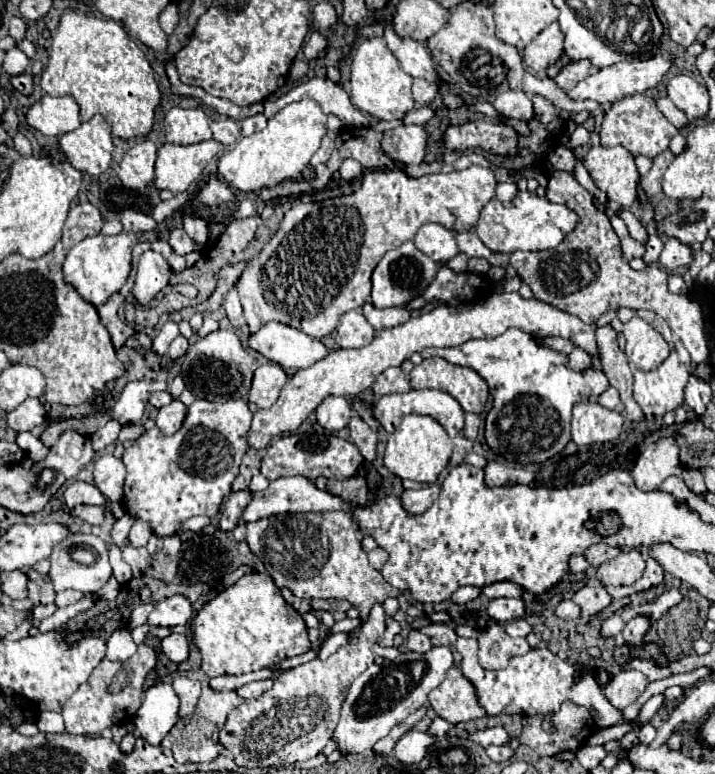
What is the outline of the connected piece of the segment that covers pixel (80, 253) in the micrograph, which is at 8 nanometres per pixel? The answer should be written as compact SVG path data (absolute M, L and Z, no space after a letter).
M119 233L119 235L95 235L79 241L69 253L63 263L63 277L65 283L73 285L73 289L91 305L103 305L107 299L117 293L131 271L131 251L133 251L133 241L129 235Z

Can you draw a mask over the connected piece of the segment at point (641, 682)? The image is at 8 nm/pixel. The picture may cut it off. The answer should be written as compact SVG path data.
M623 669L609 685L605 685L605 697L617 709L631 705L647 687L647 677L641 671Z

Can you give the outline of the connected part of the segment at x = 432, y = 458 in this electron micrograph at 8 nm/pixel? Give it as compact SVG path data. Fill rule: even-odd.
M407 415L397 427L397 431L389 435L383 460L385 467L401 479L411 479L419 483L435 483L439 473L449 463L451 449L453 449L453 443L447 431L435 419L429 419L423 415Z

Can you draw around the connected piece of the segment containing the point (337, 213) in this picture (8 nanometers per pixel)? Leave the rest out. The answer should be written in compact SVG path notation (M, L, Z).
M467 150L462 152L452 164L441 161L441 163L445 163L445 165L451 165L451 167L453 167L451 171L445 171L445 173L439 173L439 175L423 175L423 177L419 177L419 179L413 179L413 177L409 177L405 171L399 171L399 169L397 169L397 171L367 171L367 173L363 175L363 185L361 185L361 189L355 191L353 195L335 197L335 199L327 199L327 201L321 201L321 203L299 203L299 205L291 207L291 211L285 213L285 217L283 217L283 221L281 221L281 227L279 227L279 231L275 233L275 237L263 247L263 251L261 251L257 257L253 257L253 259L247 263L243 275L241 275L239 281L237 281L237 291L239 291L241 305L243 305L243 317L245 317L247 325L249 325L249 331L255 333L255 331L259 331L265 323L269 323L269 321L279 321L279 323L285 323L285 325L289 325L289 327L295 327L295 329L299 329L299 331L311 335L311 337L325 337L325 335L329 335L329 333L337 327L339 317L341 317L343 313L347 313L347 311L351 311L351 309L357 309L357 307L365 305L365 303L369 301L369 297L371 297L371 271L375 269L375 265L379 263L379 259L381 259L389 249L397 249L401 243L413 241L413 237L415 237L415 233L417 233L417 229L419 229L421 225L425 225L425 223L439 223L439 225L443 225L445 229L457 231L457 233L473 229L473 227L477 225L477 219L479 219L481 209L493 199L493 195L495 195L495 185L497 185L495 175L493 175L489 169L485 169L485 165L481 165L481 159L487 161L480 152Z

